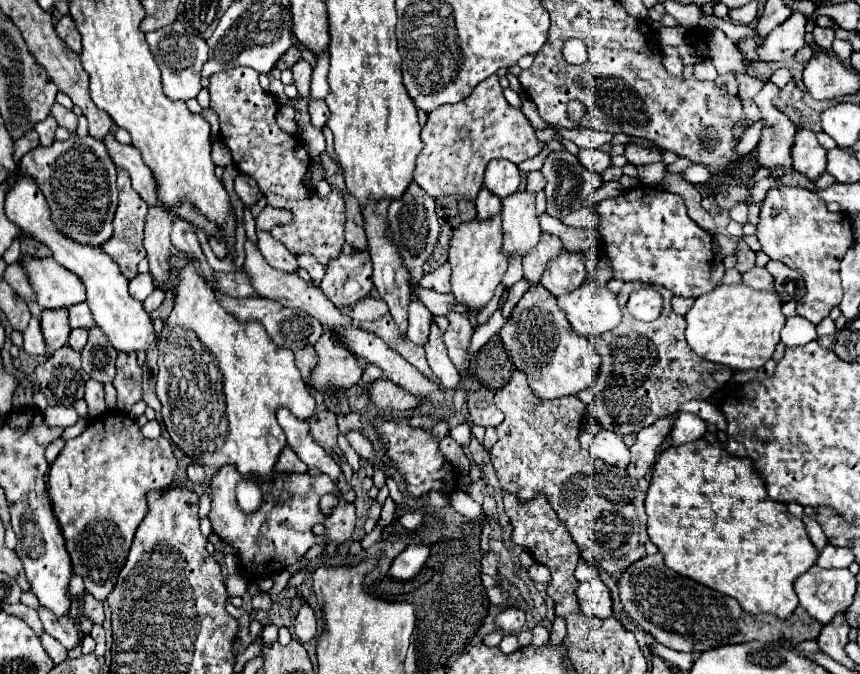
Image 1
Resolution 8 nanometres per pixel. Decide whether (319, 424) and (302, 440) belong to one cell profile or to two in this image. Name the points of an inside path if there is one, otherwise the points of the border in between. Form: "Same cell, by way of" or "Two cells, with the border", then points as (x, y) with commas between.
Two cells, with the border (307, 420), (314, 441), (332, 456), (332, 459), (341, 467), (342, 474)

